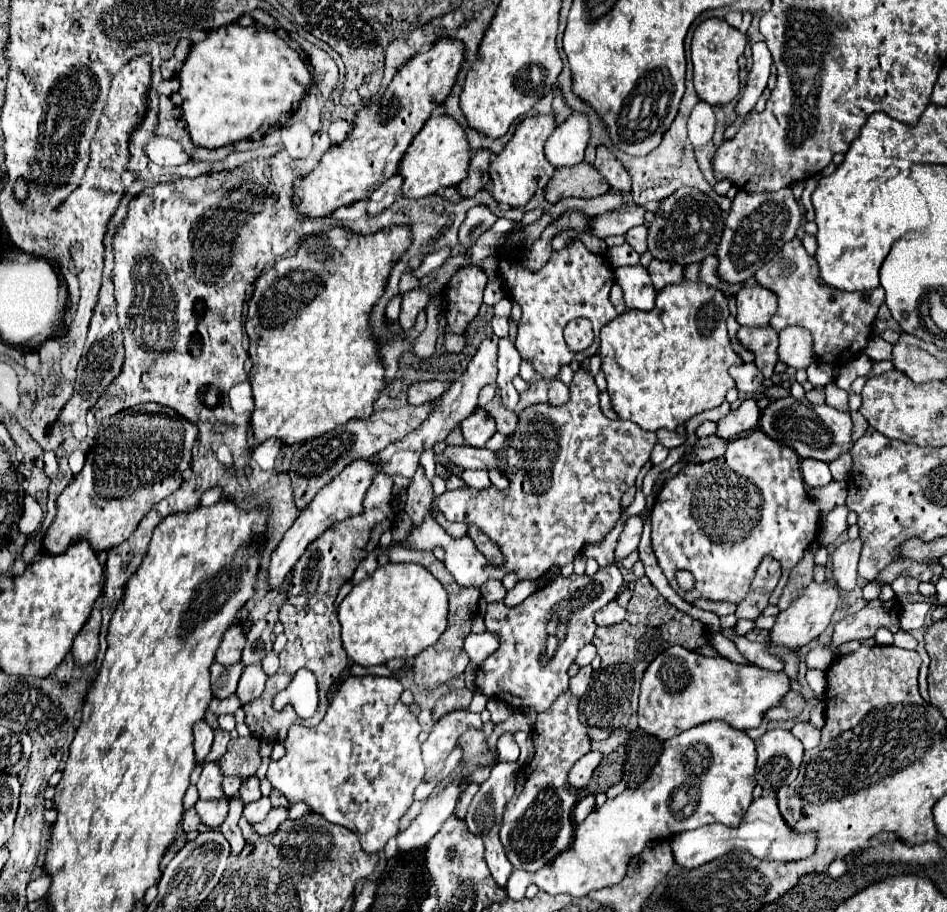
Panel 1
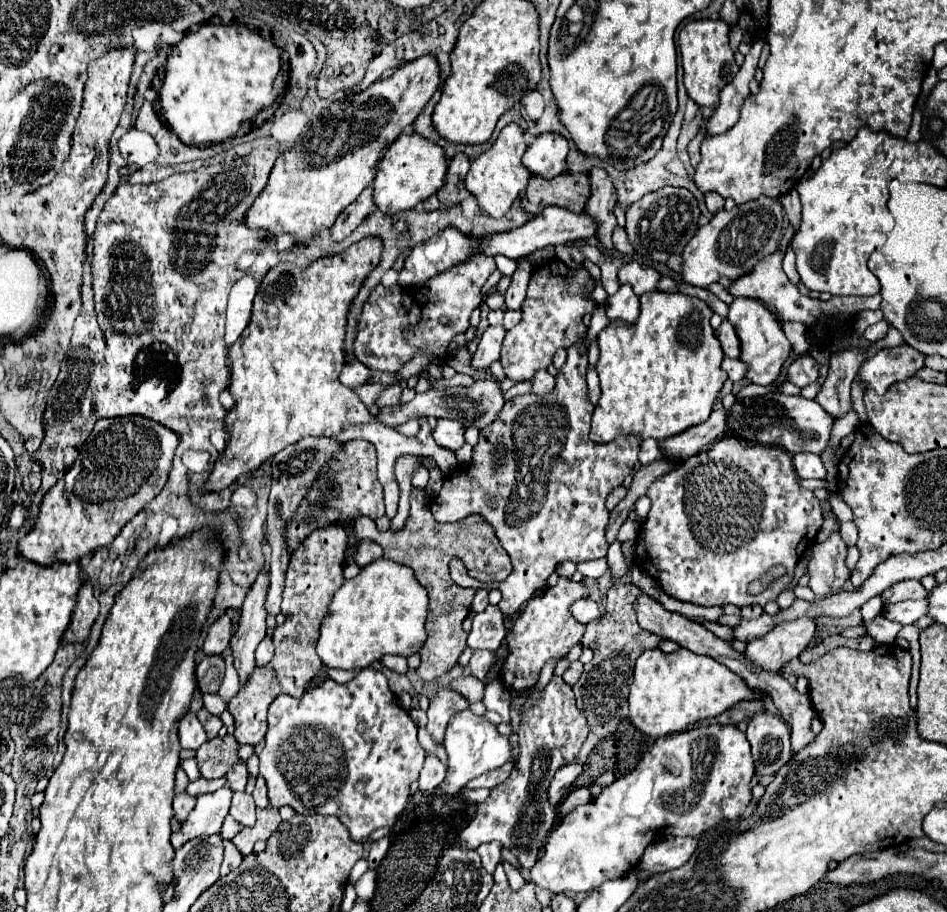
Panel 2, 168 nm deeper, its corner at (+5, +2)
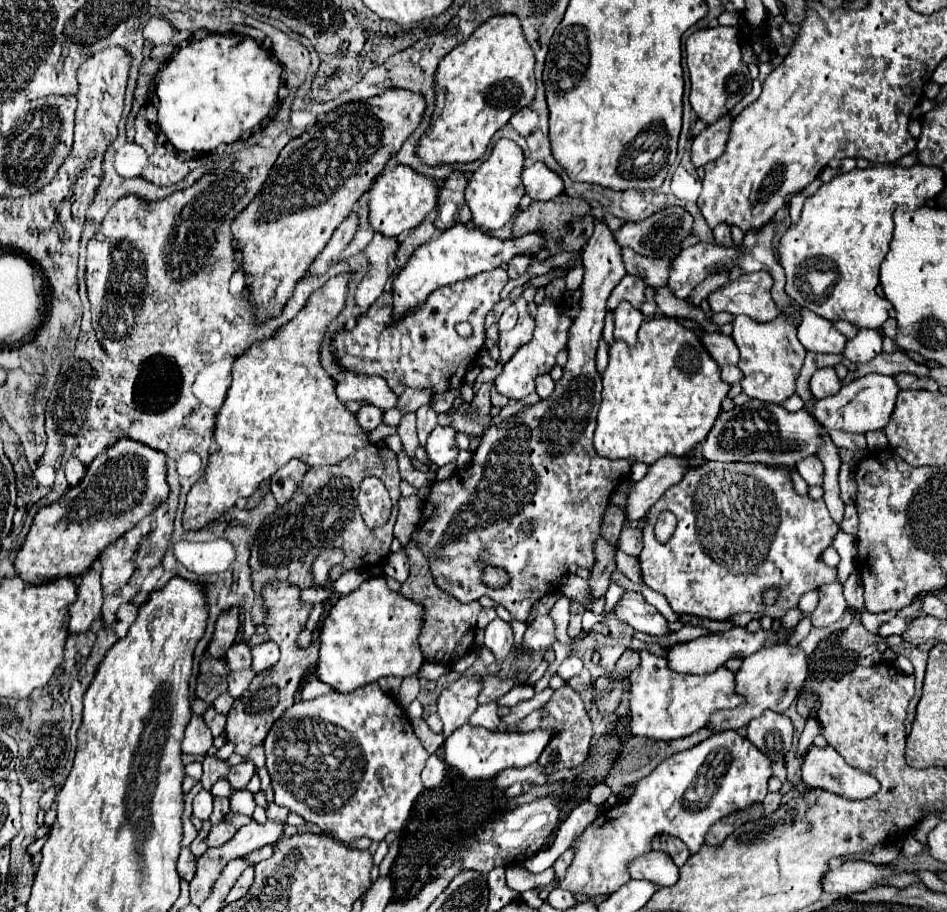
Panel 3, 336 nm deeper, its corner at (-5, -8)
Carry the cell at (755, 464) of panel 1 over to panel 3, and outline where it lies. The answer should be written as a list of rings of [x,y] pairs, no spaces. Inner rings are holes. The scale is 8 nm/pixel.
[[[706,461],[706,463],[698,465],[698,467],[690,467],[688,473],[684,475],[684,479],[678,485],[670,487],[658,499],[658,503],[650,507],[648,517],[650,517],[650,523],[642,531],[644,533],[644,549],[642,549],[640,557],[638,557],[640,559],[640,565],[642,565],[642,577],[644,577],[644,583],[648,587],[652,587],[654,591],[662,593],[668,599],[670,607],[676,613],[688,613],[688,615],[696,615],[696,617],[702,617],[702,619],[704,617],[706,619],[716,619],[716,621],[726,621],[728,617],[732,617],[736,613],[764,613],[768,617],[784,617],[784,613],[788,609],[792,609],[792,607],[798,605],[798,599],[800,599],[802,593],[814,591],[822,583],[832,583],[836,579],[836,573],[832,573],[832,569],[826,567],[820,561],[820,553],[832,543],[832,539],[834,539],[834,535],[836,535],[836,531],[840,527],[832,521],[832,517],[830,517],[824,501],[814,501],[814,499],[802,497],[802,495],[798,495],[794,491],[790,469],[786,469],[786,467],[766,467],[762,463],[718,463],[718,461]],[[662,511],[672,511],[676,515],[676,519],[678,519],[676,531],[674,531],[674,535],[666,543],[660,543],[656,539],[656,535],[654,535],[654,525],[656,525],[656,519],[658,519],[658,515]],[[772,585],[780,587],[780,599],[772,607],[762,607],[762,593],[764,593],[764,589],[768,589]]]

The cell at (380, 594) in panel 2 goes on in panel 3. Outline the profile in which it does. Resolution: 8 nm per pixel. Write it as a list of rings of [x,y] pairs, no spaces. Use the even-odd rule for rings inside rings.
[[[372,577],[364,581],[350,595],[340,597],[328,617],[322,621],[322,641],[320,641],[320,659],[316,675],[320,681],[336,687],[340,693],[350,693],[366,683],[378,681],[380,677],[408,677],[416,675],[424,663],[422,651],[418,647],[418,637],[424,625],[424,607],[404,595],[400,591],[392,591],[386,583],[386,577]]]

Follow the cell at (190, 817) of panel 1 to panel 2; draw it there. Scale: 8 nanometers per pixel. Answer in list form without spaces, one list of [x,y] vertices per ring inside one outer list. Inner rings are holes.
[[[188,793],[176,795],[174,797],[174,813],[176,813],[176,819],[182,823],[190,815],[190,811],[194,809],[194,805],[196,805],[196,797],[192,797]]]

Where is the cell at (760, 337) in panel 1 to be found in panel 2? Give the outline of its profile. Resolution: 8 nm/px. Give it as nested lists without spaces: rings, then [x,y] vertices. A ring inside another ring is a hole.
[[[724,319],[724,321],[722,321],[722,325],[720,325],[714,333],[716,333],[716,337],[718,337],[720,345],[722,345],[724,355],[726,355],[726,357],[736,359],[736,357],[740,355],[740,341],[738,341],[736,331],[734,331],[734,327],[730,325],[730,321],[726,321],[726,319]]]

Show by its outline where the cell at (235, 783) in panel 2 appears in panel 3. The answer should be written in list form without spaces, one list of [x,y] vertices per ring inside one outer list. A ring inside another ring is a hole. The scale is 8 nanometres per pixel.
[[[248,759],[248,761],[244,761],[244,763],[240,763],[240,765],[236,765],[234,767],[234,771],[230,773],[230,779],[228,779],[228,783],[230,783],[230,787],[232,789],[246,789],[246,785],[250,783],[250,779],[252,779],[252,775],[256,773],[256,767],[254,767],[254,763]]]

